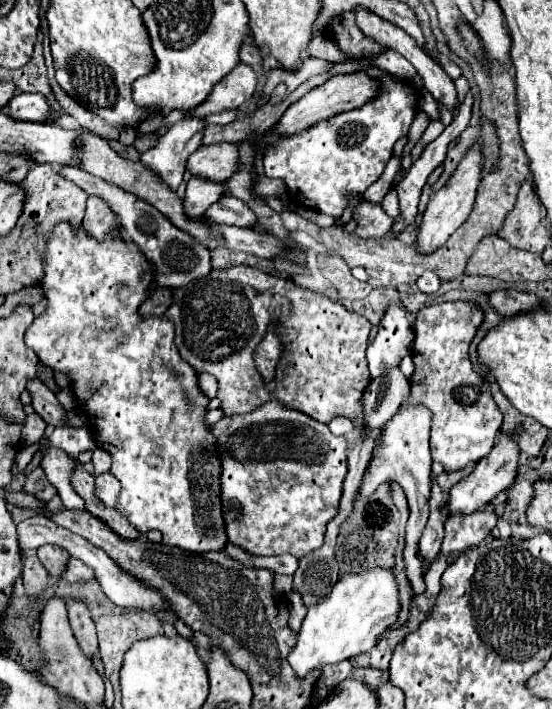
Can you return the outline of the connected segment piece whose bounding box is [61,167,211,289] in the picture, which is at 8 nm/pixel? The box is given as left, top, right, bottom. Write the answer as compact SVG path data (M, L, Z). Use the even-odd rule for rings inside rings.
M65 167L65 169L61 169L61 173L65 173L63 177L69 177L69 181L73 181L77 187L81 187L87 195L101 197L111 207L111 211L119 219L119 225L125 231L125 237L129 237L133 243L137 243L139 249L145 253L147 261L151 261L155 265L157 285L177 289L177 287L185 287L193 279L201 279L211 273L209 247L177 227L173 227L173 231L171 231L169 219L163 213L159 213L153 205L149 205L147 201L143 201L127 191L121 191L121 187L117 187L117 185L111 185L103 179L89 175L87 171L83 171L79 167Z

